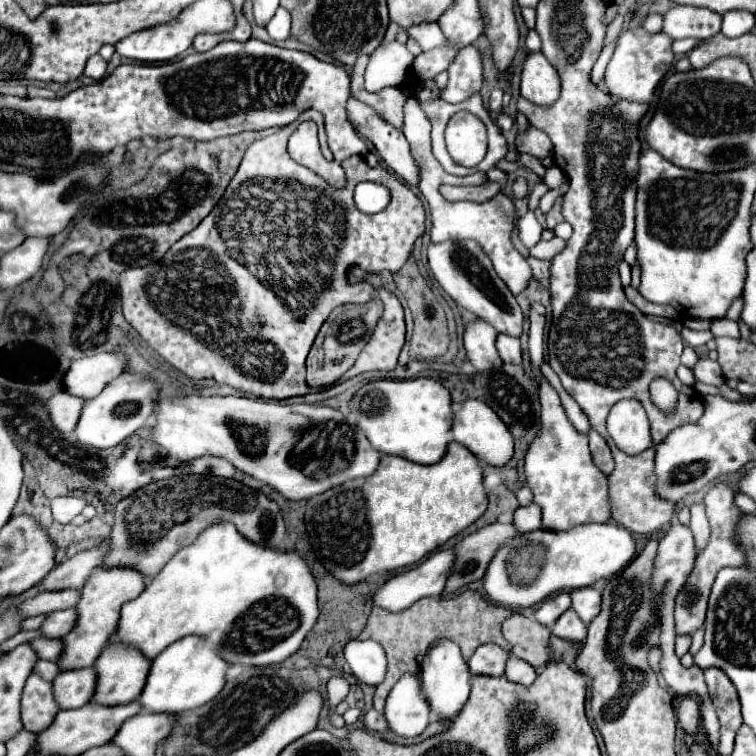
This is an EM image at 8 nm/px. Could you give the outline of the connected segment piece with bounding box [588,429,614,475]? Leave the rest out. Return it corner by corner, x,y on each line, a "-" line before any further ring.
594,429
588,433
588,439
590,439
590,453
592,453
594,463
598,465
598,469
602,473
612,475
612,471
614,471
614,457
610,453
608,443

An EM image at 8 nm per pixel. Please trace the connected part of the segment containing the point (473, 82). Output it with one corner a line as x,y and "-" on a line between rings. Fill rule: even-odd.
468,45
460,49
448,67
450,81
442,91
442,99
448,103
460,103
482,87
482,57
476,47

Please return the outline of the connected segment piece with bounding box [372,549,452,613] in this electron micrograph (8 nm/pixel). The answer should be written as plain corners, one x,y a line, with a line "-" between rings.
452,549
446,551
436,551
432,553
426,561
422,561
420,565
398,573
394,577
390,577
382,587
376,589
376,593
372,595
372,603
374,607
386,609
390,613
400,613
400,609
408,609
412,603
416,603
420,597
440,597
442,589
444,589
444,581
448,577
448,569
452,565

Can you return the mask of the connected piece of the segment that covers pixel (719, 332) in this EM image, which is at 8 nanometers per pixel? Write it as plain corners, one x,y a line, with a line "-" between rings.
719,319
712,323
710,330
714,337
722,337
722,335
728,335
733,339
739,339
740,330
737,325
738,323
736,321

